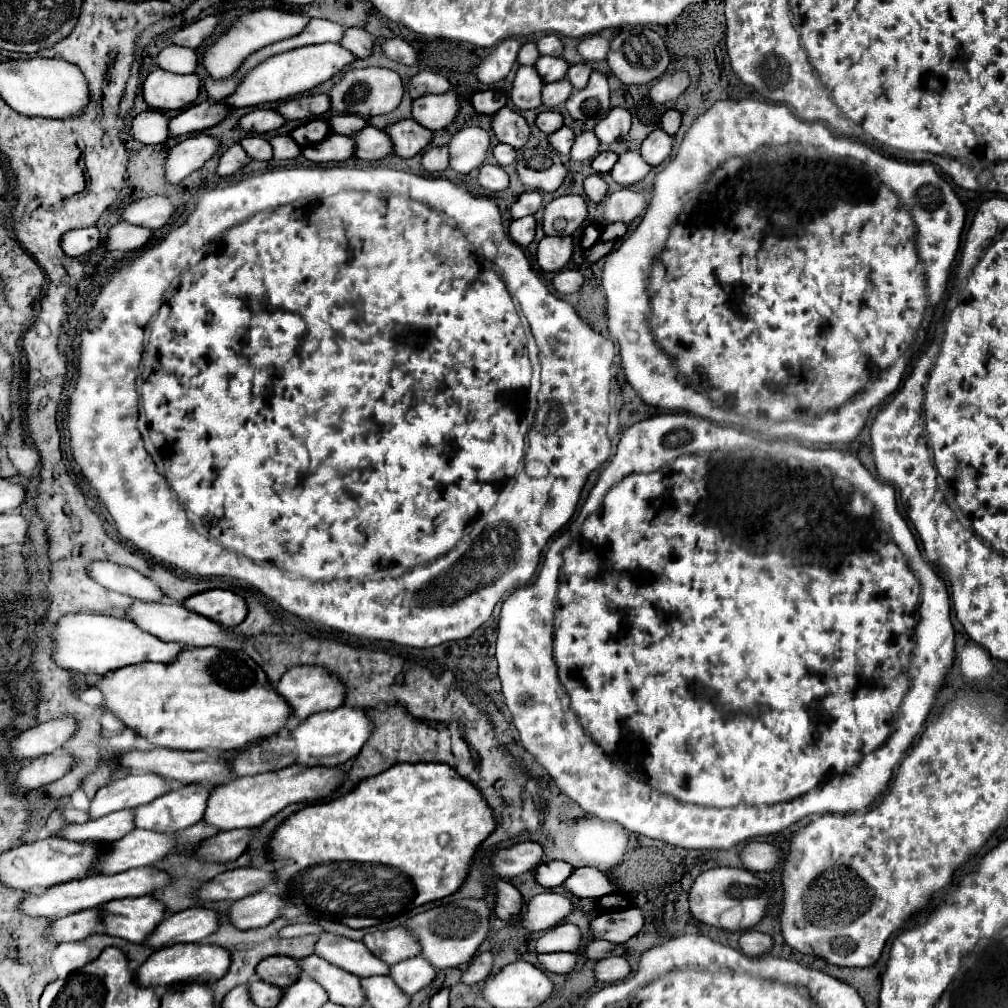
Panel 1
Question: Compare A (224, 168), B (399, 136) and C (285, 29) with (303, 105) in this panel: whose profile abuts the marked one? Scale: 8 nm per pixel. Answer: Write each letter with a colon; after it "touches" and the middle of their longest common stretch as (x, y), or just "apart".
A: apart
B: apart
C: apart

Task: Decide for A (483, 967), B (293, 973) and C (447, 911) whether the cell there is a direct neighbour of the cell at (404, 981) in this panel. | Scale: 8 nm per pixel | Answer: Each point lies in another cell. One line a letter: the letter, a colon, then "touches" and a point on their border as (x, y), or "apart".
A: apart
B: apart
C: touches (429, 962)

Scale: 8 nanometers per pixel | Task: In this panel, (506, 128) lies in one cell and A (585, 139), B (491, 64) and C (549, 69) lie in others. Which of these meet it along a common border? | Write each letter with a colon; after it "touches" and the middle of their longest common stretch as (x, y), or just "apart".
A: apart
B: apart
C: apart

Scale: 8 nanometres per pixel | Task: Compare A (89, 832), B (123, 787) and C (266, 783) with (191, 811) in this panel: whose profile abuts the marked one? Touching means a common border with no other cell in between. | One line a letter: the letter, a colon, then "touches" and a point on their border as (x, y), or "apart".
A: touches (132, 819)
B: touches (154, 798)
C: touches (205, 803)

